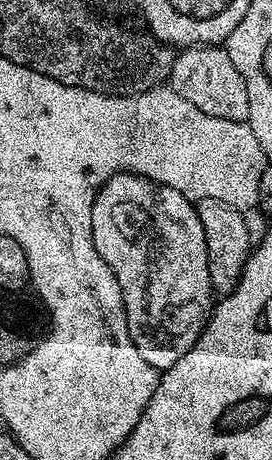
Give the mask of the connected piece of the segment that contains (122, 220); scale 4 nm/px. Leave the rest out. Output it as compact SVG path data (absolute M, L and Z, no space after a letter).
M133 173L114 175L98 188L94 196L92 241L96 245L96 253L100 253L100 257L104 257L104 261L110 266L116 281L120 285L122 304L126 310L126 320L128 321L128 333L132 337L136 349L140 349L140 357L144 357L144 361L148 361L148 365L152 365L158 372L167 371L169 367L176 365L176 361L180 361L180 357L184 357L184 353L188 353L188 349L192 349L192 345L196 345L196 341L206 327L206 321L210 318L212 310L212 298L210 299L212 288L210 274L208 273L208 253L204 241L204 225L200 225L197 206L176 189L163 187L161 183L153 183L151 179L145 179L143 175Z

